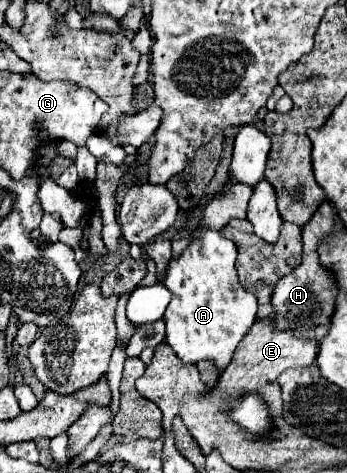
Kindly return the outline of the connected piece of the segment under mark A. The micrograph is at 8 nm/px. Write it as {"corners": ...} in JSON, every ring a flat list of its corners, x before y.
{"corners":[[217,231,197,235,191,245,171,261,163,285,173,293,165,311,167,337,165,341,181,357,181,361,211,359,221,375,231,361,237,343,247,335,257,321,257,299,243,289,237,277,237,247]]}

